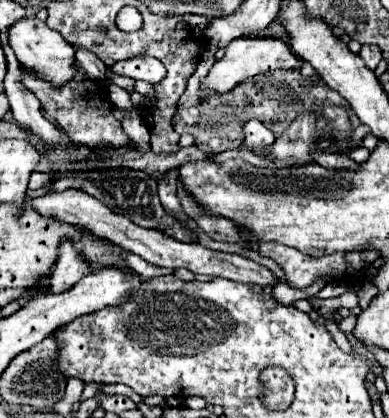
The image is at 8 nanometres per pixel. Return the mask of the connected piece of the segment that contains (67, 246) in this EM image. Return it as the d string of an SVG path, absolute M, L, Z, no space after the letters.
M70 238L60 242L60 256L56 260L56 270L52 272L52 292L64 292L72 288L82 276L90 272L88 260L76 250Z

